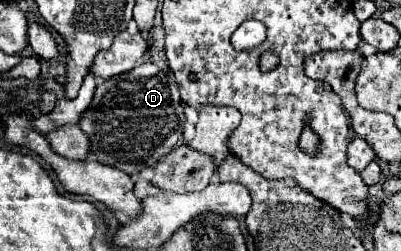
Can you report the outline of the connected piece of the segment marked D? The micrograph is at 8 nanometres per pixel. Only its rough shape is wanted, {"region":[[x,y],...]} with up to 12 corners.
{"region":[[150,61],[102,81],[90,157],[136,175],[182,141],[180,89]]}

